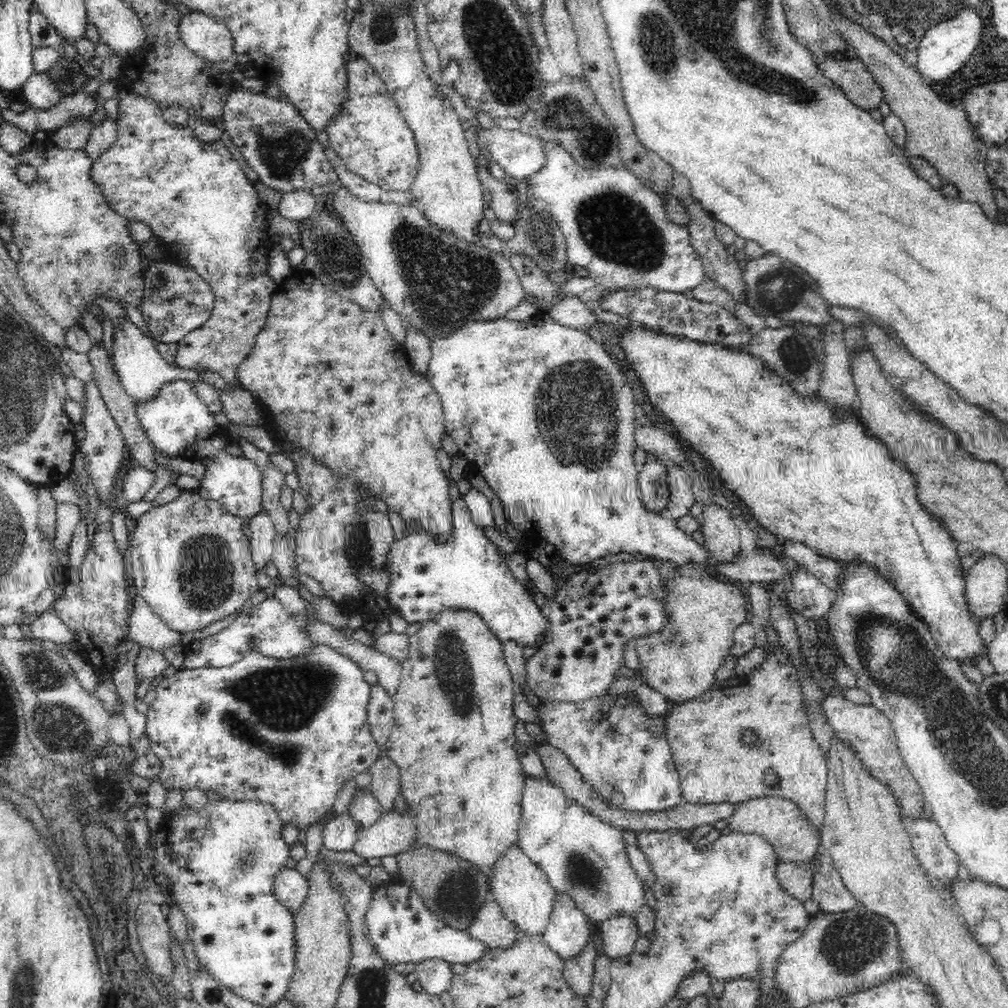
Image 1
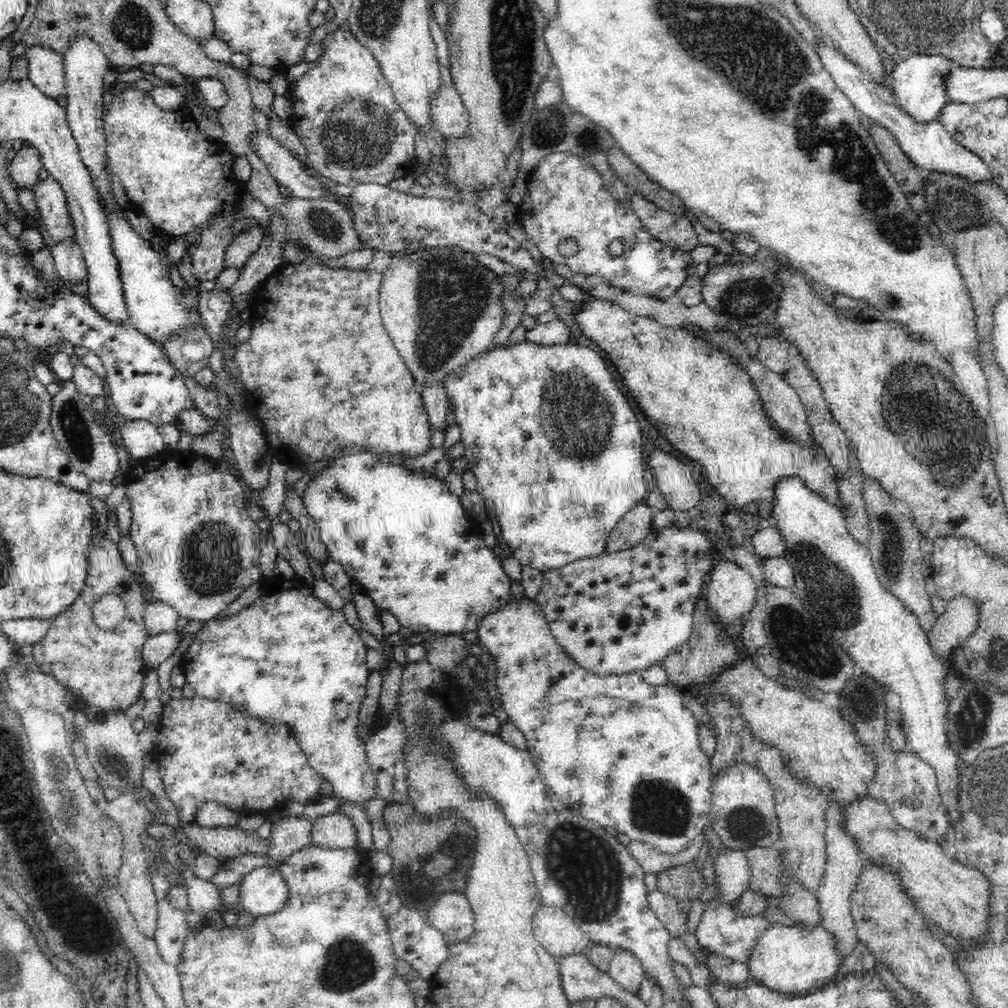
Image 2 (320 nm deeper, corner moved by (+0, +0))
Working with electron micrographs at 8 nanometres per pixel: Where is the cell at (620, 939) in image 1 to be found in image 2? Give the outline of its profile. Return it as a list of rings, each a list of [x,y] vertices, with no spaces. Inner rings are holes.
[[[614,949],[607,973],[626,992],[639,994],[644,970],[638,957],[629,949]]]

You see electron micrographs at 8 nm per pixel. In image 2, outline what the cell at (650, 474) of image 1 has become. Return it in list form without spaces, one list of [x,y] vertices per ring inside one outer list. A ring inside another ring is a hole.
[[[646,500],[638,502],[629,510],[610,533],[605,552],[626,550],[641,543],[653,529],[655,509]]]

